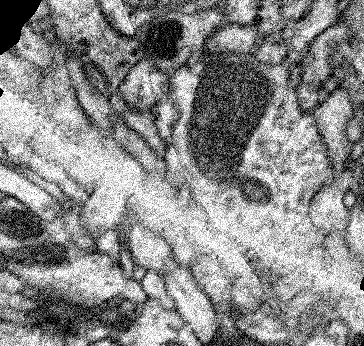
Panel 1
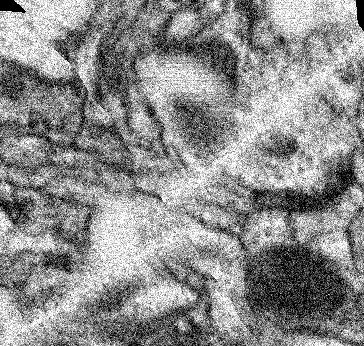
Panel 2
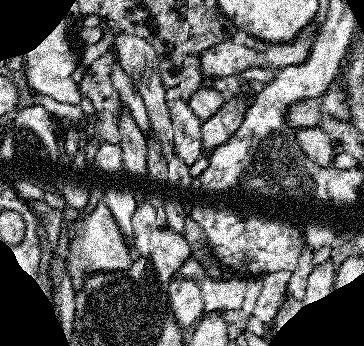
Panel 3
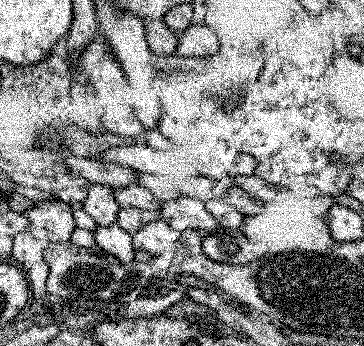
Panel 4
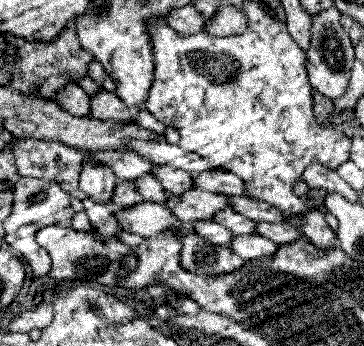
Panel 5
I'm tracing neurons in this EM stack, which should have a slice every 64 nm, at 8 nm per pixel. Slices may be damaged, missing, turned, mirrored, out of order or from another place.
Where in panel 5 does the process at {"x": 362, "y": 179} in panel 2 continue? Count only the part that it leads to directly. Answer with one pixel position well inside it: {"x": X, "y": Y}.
{"x": 363, "y": 157}

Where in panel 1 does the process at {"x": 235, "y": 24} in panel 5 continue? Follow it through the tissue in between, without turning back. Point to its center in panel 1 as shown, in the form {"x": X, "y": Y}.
{"x": 230, "y": 38}

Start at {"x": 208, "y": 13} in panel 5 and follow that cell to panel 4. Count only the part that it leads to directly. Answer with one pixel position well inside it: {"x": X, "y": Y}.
{"x": 179, "y": 19}

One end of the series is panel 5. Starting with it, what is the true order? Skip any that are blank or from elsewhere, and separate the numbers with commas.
5, 4, 3, 2, 1

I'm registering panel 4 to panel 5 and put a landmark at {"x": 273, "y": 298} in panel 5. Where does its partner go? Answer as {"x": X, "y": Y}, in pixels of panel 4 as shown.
{"x": 295, "y": 282}

